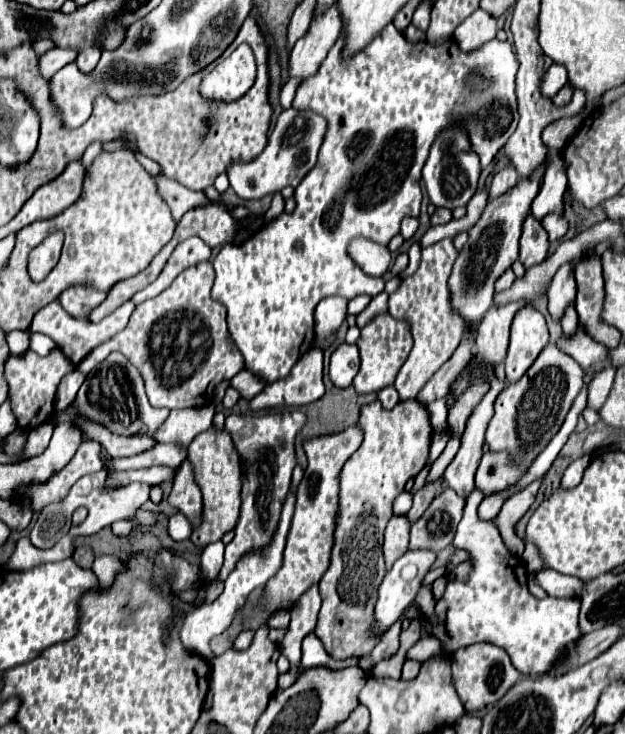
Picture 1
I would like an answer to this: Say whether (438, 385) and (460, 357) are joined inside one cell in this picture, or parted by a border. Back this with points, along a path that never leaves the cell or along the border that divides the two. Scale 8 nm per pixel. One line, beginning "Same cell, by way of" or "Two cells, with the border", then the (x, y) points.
Same cell, by way of (450, 371)

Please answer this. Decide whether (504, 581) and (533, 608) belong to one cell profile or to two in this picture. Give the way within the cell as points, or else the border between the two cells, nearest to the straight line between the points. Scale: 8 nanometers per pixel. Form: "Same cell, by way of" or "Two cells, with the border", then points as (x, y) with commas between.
Same cell, by way of (514, 592), (523, 614)

